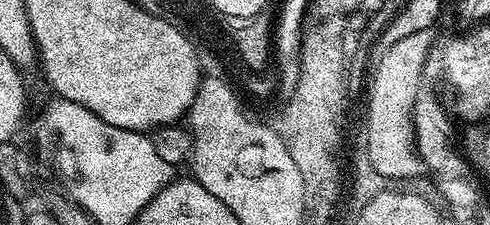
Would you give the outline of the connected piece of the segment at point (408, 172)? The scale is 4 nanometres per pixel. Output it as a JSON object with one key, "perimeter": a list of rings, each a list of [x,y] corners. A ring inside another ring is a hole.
{"perimeter":[[[432,31],[410,33],[403,41],[390,45],[390,49],[380,51],[374,63],[372,82],[366,104],[369,113],[378,125],[371,127],[370,141],[366,156],[372,162],[372,169],[387,181],[412,179],[425,174],[426,168],[416,152],[416,121],[412,118],[418,85],[429,55],[433,54]]]}

